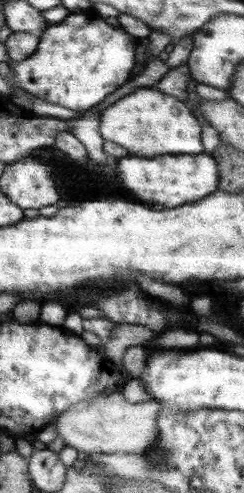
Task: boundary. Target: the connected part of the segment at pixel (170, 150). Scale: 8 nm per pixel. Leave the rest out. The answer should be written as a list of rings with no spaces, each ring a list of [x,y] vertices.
[[[136,87],[100,113],[99,134],[131,152],[131,156],[153,158],[161,155],[201,154],[202,126],[185,102],[157,87]]]

